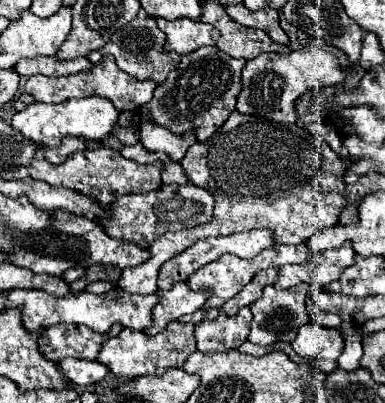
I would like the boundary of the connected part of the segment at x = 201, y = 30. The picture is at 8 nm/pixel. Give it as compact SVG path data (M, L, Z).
M154 17L158 27L166 33L166 49L176 51L180 55L192 53L194 49L200 49L204 45L216 45L220 33L214 25L204 21L190 21L188 17L166 21L162 17Z

